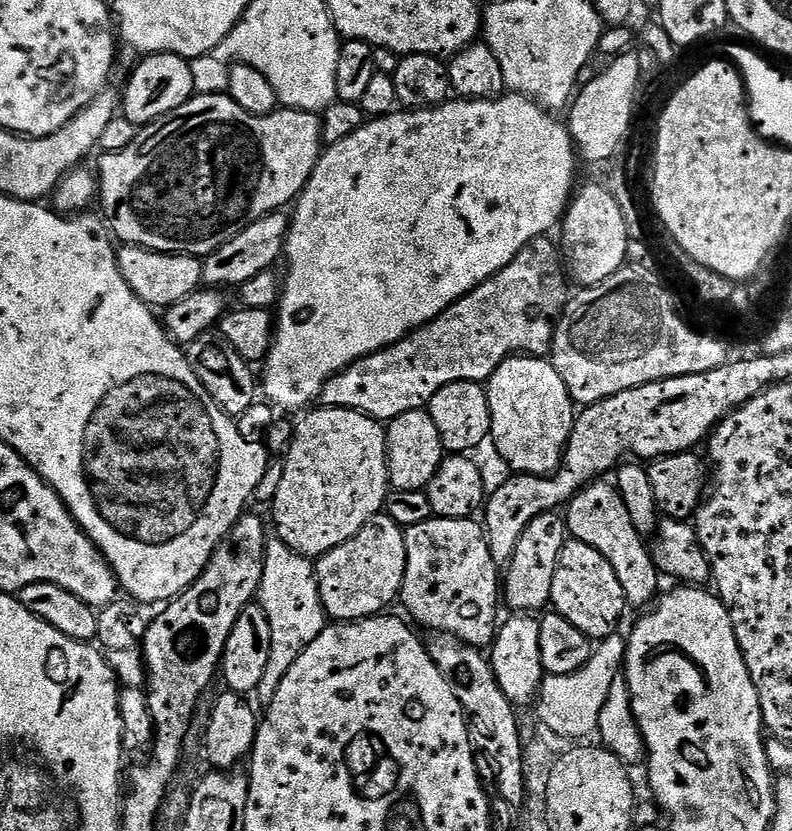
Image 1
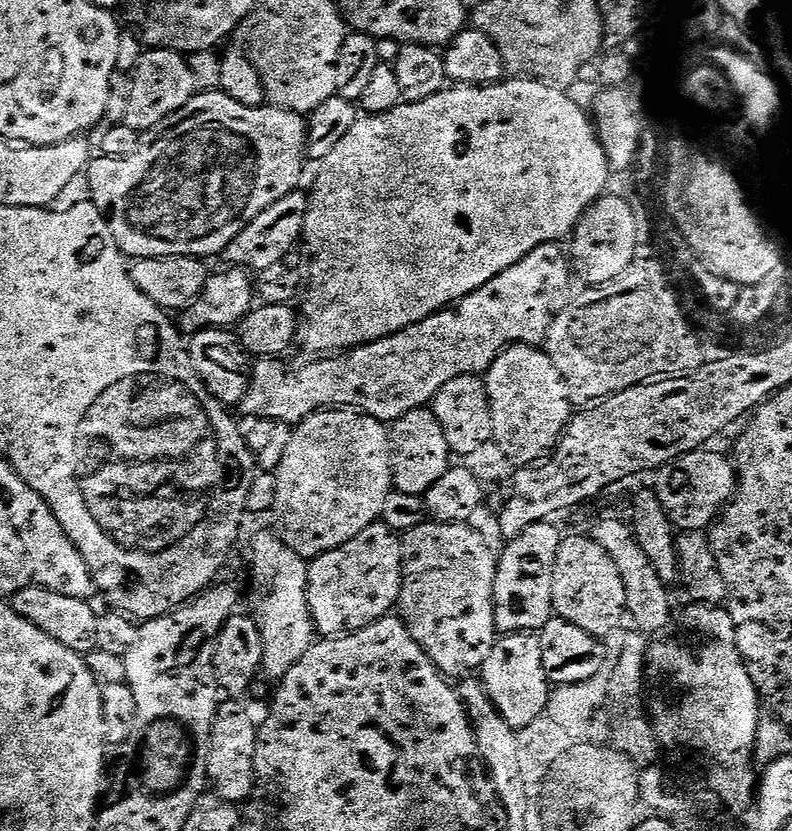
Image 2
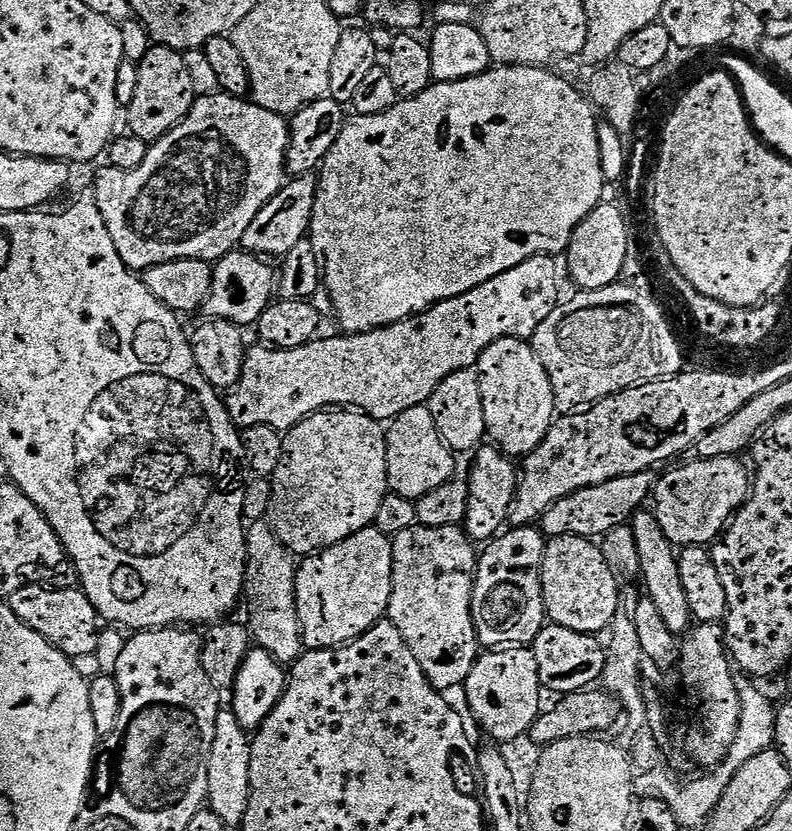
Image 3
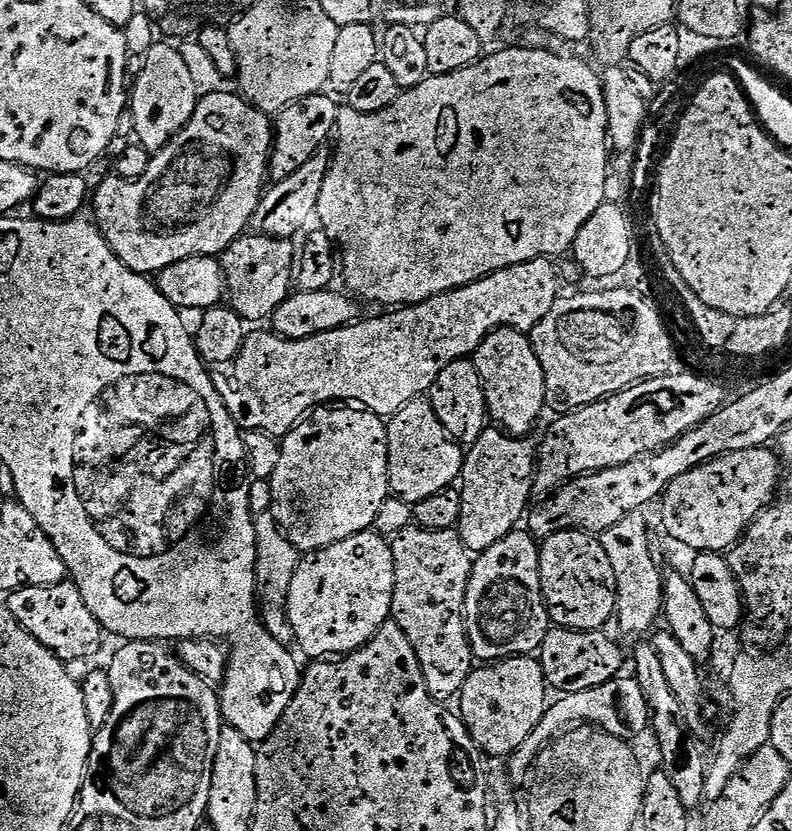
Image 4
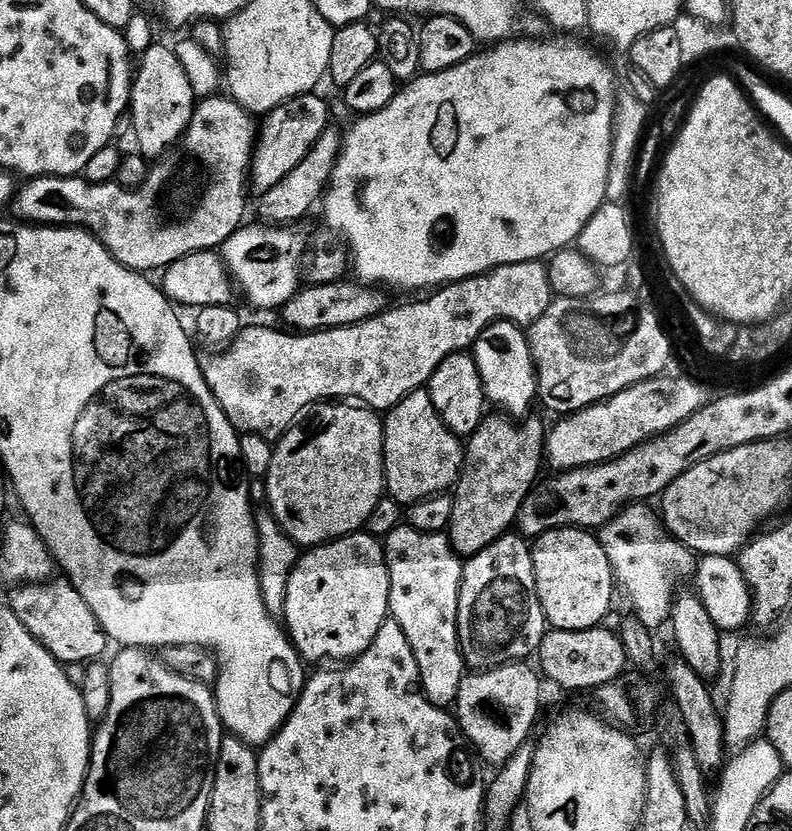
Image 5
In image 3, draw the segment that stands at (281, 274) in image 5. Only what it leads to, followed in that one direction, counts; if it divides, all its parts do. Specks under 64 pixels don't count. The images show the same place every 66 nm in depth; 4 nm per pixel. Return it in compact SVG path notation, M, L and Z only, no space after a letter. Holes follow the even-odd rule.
M243 250L230 253L215 261L212 268L212 285L202 312L209 320L226 320L242 330L251 329L262 318L274 300L274 272L267 268L259 256L251 256Z

